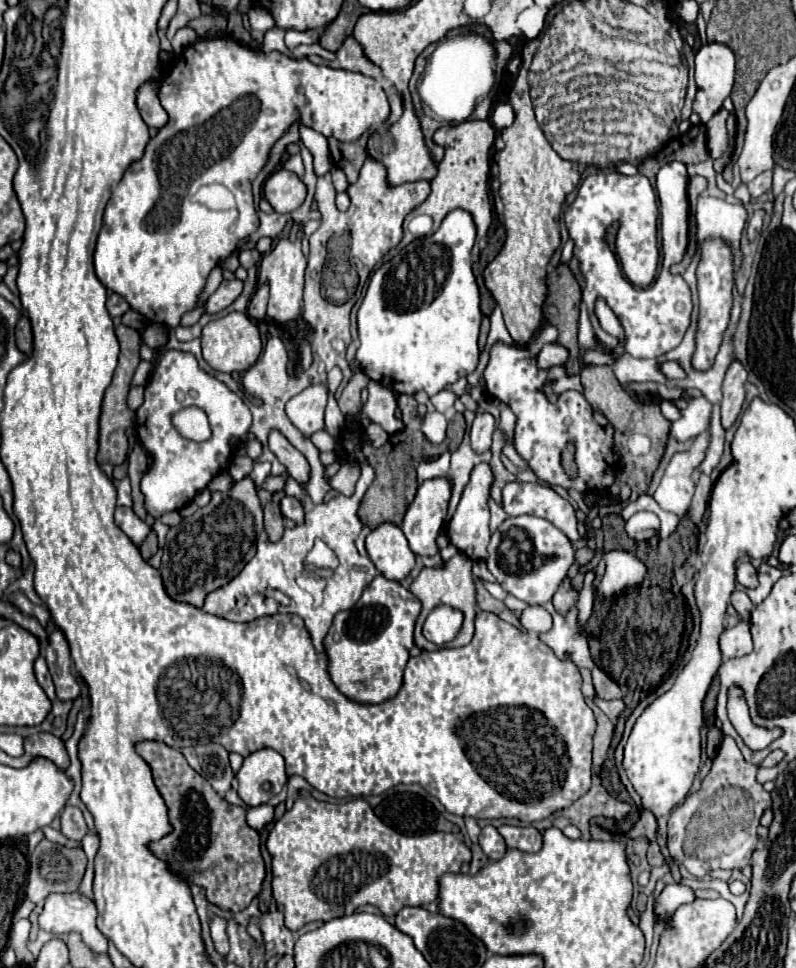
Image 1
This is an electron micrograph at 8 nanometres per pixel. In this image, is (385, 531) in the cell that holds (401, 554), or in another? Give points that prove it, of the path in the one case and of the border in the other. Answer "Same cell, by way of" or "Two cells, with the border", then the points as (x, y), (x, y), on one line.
Same cell, by way of (397, 534)

